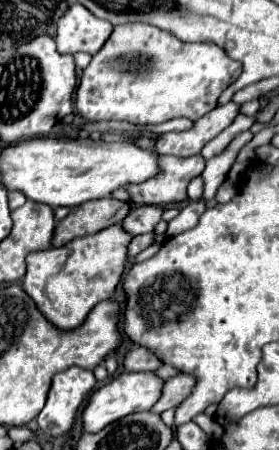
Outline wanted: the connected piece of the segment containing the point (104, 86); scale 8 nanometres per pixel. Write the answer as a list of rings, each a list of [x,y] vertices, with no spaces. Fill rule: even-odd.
[[[145,23],[119,25],[83,71],[75,107],[91,121],[117,119],[135,125],[157,125],[175,117],[197,121],[217,107],[221,93],[239,75],[241,63],[213,43],[185,43]],[[127,63],[137,69],[127,69]]]

